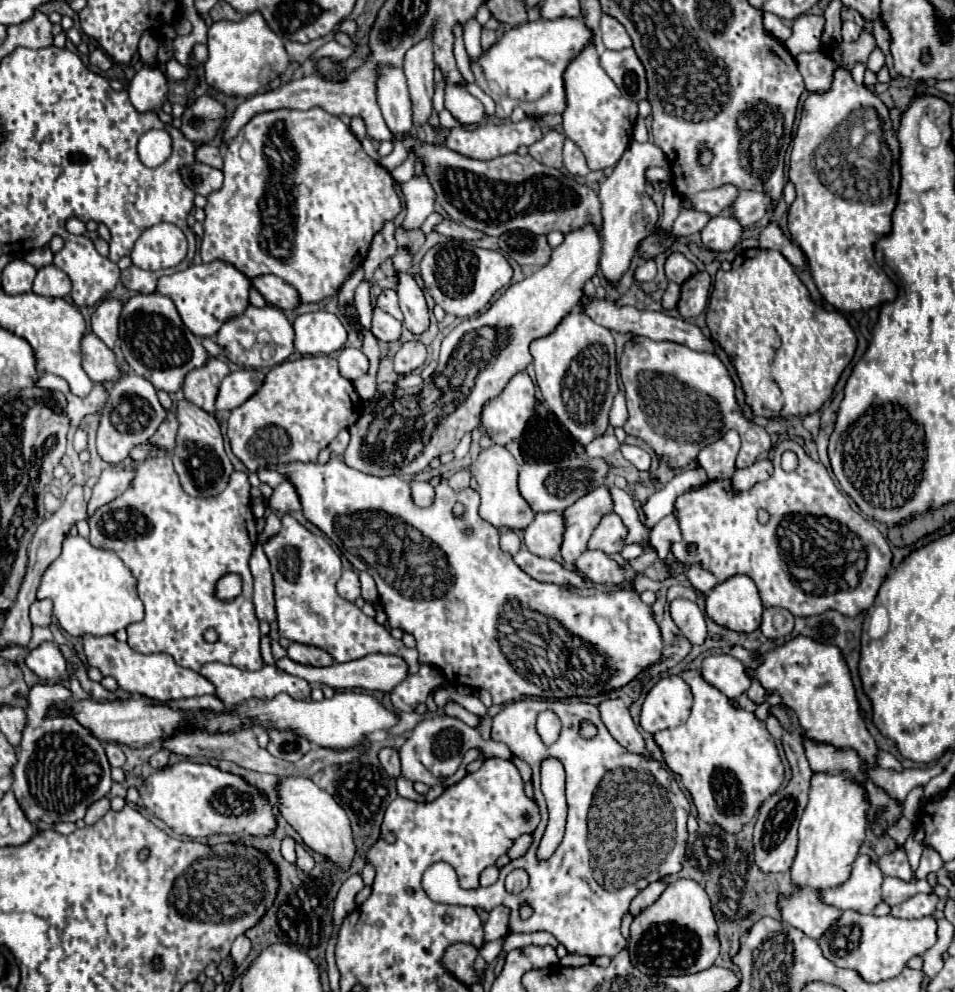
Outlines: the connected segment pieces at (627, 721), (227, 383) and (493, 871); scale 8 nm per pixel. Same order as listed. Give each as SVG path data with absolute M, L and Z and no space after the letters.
M607 698L599 706L599 714L611 736L627 750L645 754L645 742L633 724L629 708L623 704L621 698Z
M237 370L231 372L219 386L215 408L217 410L233 410L249 398L257 390L257 386L263 382L265 374L261 370Z
M489 866L481 872L481 878L479 878L479 884L481 886L491 886L497 882L497 876L499 876L499 868L497 866Z

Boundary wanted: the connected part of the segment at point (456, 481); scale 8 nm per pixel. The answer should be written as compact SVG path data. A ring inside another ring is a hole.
M461 470L461 472L457 472L457 474L453 474L453 476L449 478L449 486L451 486L455 492L461 492L463 488L469 486L469 478L471 478L471 474L469 474L467 470Z

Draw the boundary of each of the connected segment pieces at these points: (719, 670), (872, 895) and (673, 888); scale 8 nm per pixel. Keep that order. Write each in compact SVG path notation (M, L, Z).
M727 654L705 658L701 670L705 674L705 680L717 686L729 698L739 698L751 684L749 676L745 674L745 666Z
M859 854L853 864L851 878L839 888L821 892L821 900L839 910L851 908L861 914L869 914L881 902L881 884L883 874L877 864L871 862L869 856Z
M677 880L669 884L661 898L633 920L629 954L633 966L643 974L683 976L713 966L719 956L719 938L717 922L705 890L701 890L693 880Z

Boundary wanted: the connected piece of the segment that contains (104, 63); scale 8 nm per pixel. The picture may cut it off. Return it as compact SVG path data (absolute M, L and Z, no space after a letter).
M101 48L93 50L93 52L91 52L91 56L89 56L89 60L91 60L91 64L93 64L93 66L97 66L99 70L109 70L109 68L113 66L111 58L109 58Z

